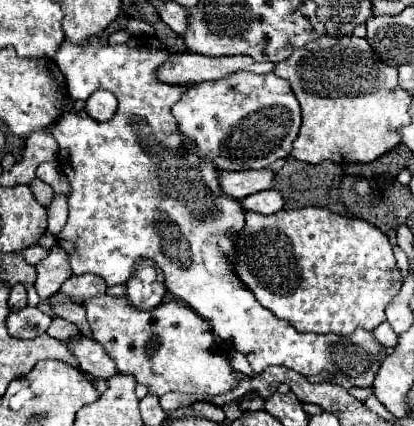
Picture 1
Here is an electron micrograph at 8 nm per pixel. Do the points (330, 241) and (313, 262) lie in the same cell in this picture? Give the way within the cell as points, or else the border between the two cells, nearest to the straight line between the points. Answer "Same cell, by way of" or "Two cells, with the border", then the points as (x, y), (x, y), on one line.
Same cell, by way of (312, 244)

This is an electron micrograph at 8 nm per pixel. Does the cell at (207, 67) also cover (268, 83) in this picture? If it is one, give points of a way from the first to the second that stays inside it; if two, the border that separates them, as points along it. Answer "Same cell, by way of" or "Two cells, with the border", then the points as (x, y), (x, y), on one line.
Two cells, with the border (187, 87), (188, 85), (228, 78), (230, 75), (234, 75), (235, 72), (240, 71), (260, 75), (274, 72)

